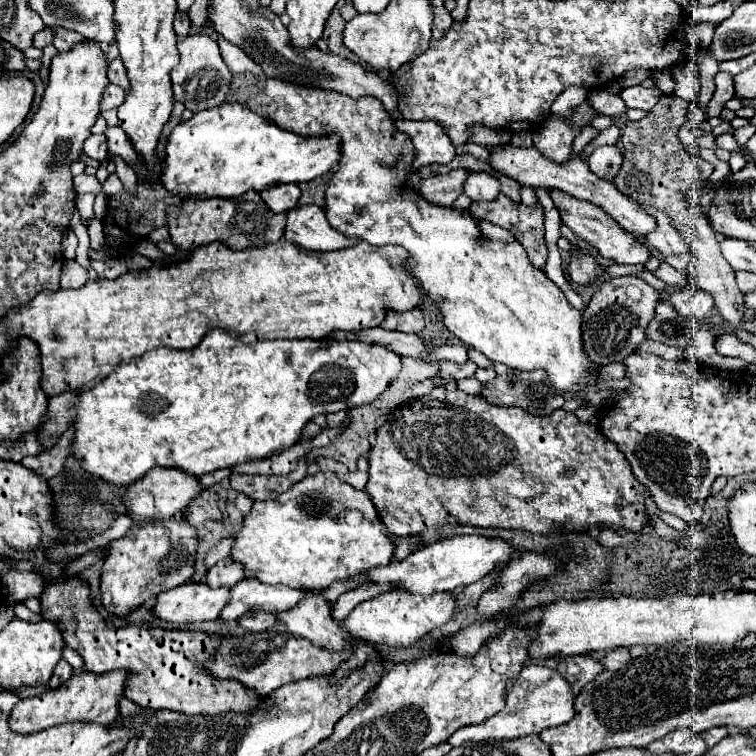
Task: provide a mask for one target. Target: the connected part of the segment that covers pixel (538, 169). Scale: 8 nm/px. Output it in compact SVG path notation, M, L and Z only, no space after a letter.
M500 144L500 146L494 146L494 152L490 154L492 156L492 162L490 166L494 170L498 170L500 174L504 176L510 176L514 178L516 182L522 182L522 184L530 184L530 186L546 186L546 188L556 188L556 190L562 190L578 200L586 200L598 208L602 208L606 214L610 214L626 232L634 234L634 236L646 236L648 232L652 232L656 228L656 220L652 216L648 216L640 206L638 202L626 198L624 194L620 194L616 190L614 184L606 182L606 180L600 180L596 178L590 168L588 168L588 162L580 160L580 158L572 158L570 162L566 164L556 164L556 162L550 162L546 160L536 148L518 148L518 146L510 146L510 144Z

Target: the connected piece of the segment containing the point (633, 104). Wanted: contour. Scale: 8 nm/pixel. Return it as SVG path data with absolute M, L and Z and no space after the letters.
M630 86L630 88L622 90L620 96L628 108L640 108L640 110L648 112L658 102L660 90L658 88L644 88L644 86Z

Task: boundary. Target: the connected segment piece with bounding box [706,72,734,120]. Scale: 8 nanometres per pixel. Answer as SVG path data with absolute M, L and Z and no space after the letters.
M718 72L714 76L714 82L716 82L716 90L714 90L714 96L712 100L708 102L708 110L706 110L706 120L710 118L718 118L720 112L724 110L726 102L734 98L734 80L728 72Z

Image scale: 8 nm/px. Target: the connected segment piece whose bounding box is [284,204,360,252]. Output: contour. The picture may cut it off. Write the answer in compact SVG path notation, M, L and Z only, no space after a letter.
M314 204L298 206L296 210L288 212L284 238L298 246L304 246L306 250L320 252L342 250L360 242L358 238L346 238L344 234L338 234L338 230L334 230L326 220L324 210Z

